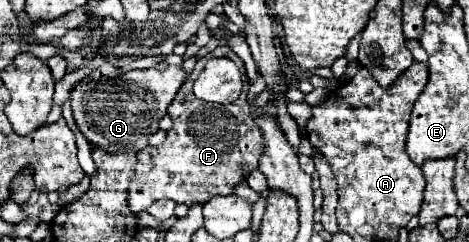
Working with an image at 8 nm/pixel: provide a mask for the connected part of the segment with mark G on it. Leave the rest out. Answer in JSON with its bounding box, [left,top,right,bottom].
[70,62,186,154]

